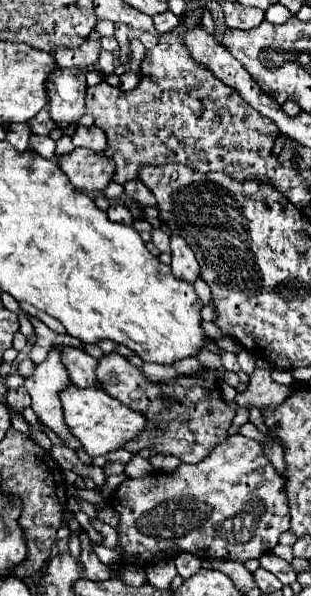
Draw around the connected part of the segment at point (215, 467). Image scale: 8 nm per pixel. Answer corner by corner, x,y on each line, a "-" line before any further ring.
228,435
208,459
200,463
182,463
172,473
150,473
142,479
124,479
112,497
112,507
118,511
118,549
116,553
122,561
140,559
146,563
156,563
164,557
172,559
178,553
206,555
210,559
232,559
244,563
248,559
258,559
276,547
280,533
290,529
290,511
284,493
284,479
272,467
262,451
262,445
244,435

